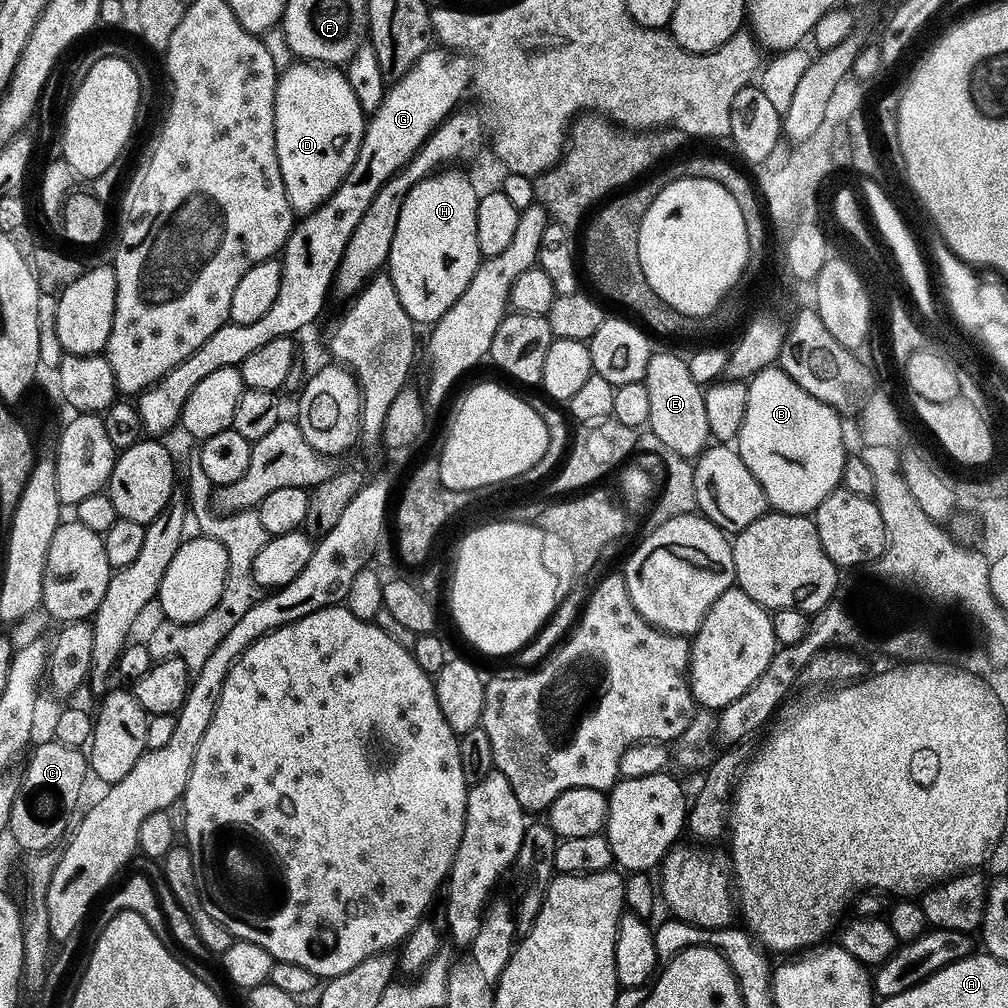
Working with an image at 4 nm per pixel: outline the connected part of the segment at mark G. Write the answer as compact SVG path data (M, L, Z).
M432 46L422 54L422 58L418 58L418 62L414 62L414 66L401 80L395 81L385 91L382 102L376 107L375 112L367 117L364 125L364 137L360 143L358 154L354 158L354 166L350 166L346 178L340 183L338 190L334 190L332 197L325 204L321 204L315 212L309 212L303 218L295 221L293 230L288 235L287 242L284 243L278 298L274 298L274 306L270 306L270 310L266 310L266 314L262 318L258 318L258 322L223 324L221 328L214 330L214 334L210 334L210 338L206 338L206 342L202 342L202 346L198 346L198 350L194 350L194 354L190 354L190 358L178 362L178 366L174 366L174 370L167 372L157 384L151 384L149 388L145 388L135 397L134 405L140 416L141 429L149 437L163 437L163 432L168 432L172 427L180 424L180 415L186 406L186 398L190 398L190 390L194 390L194 386L198 386L198 382L202 382L202 378L206 378L206 374L214 374L214 370L219 368L239 366L246 358L250 358L250 354L254 354L254 350L266 346L266 342L274 342L274 338L283 336L295 337L295 332L310 327L323 314L324 303L328 300L328 292L330 296L330 289L333 287L340 259L346 250L346 242L350 238L350 234L354 234L354 226L358 226L358 221L362 219L366 206L370 206L370 202L374 202L374 194L378 194L380 187L391 176L401 172L412 161L416 151L430 139L433 130L457 111L459 104L456 103L463 98L464 91L472 88L473 71L474 61L471 56L465 56L462 52L453 52L451 48Z

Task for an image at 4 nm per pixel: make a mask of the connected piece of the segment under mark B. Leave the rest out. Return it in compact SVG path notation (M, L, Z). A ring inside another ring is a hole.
M771 366L763 369L747 381L747 386L746 418L742 418L740 432L736 435L734 441L736 451L739 452L742 462L746 462L746 466L750 466L750 474L754 474L754 478L758 478L762 490L766 490L766 498L768 499L769 505L775 511L789 512L795 516L815 513L817 506L822 502L822 498L826 498L826 494L830 494L834 489L841 487L844 479L846 449L844 449L844 428L840 425L842 416L829 405L823 404L818 398L811 397L806 390L798 386L797 382L792 381L779 366Z

